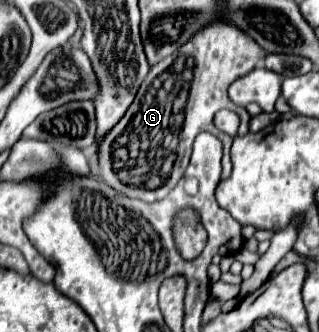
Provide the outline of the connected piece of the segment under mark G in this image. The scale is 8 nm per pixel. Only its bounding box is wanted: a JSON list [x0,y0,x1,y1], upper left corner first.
[93,22,265,202]

